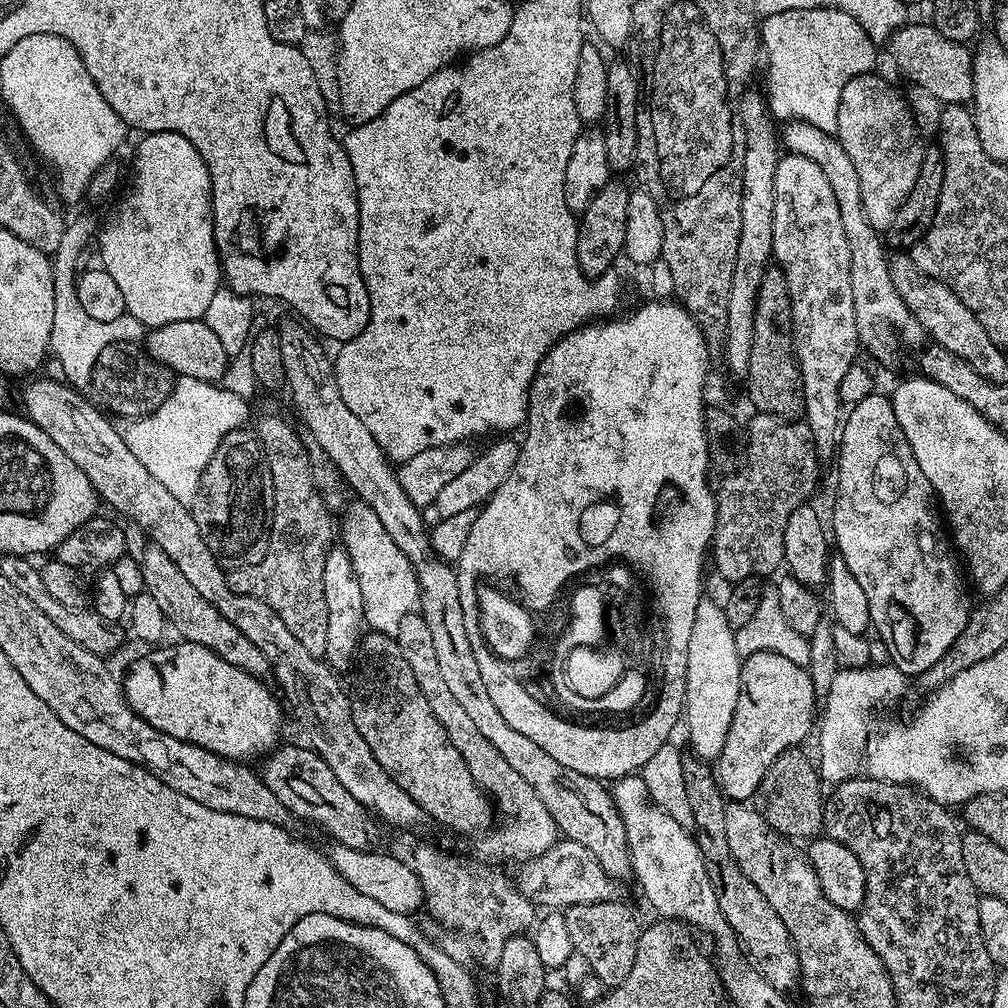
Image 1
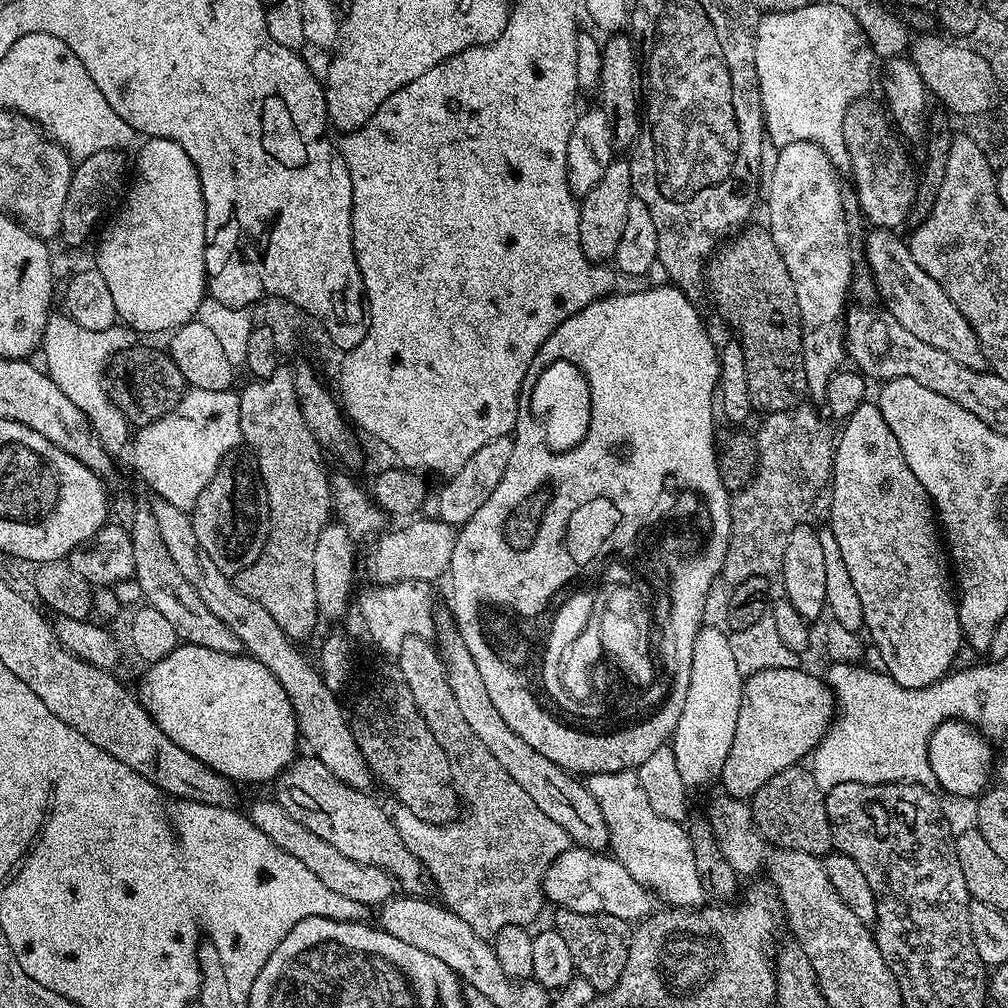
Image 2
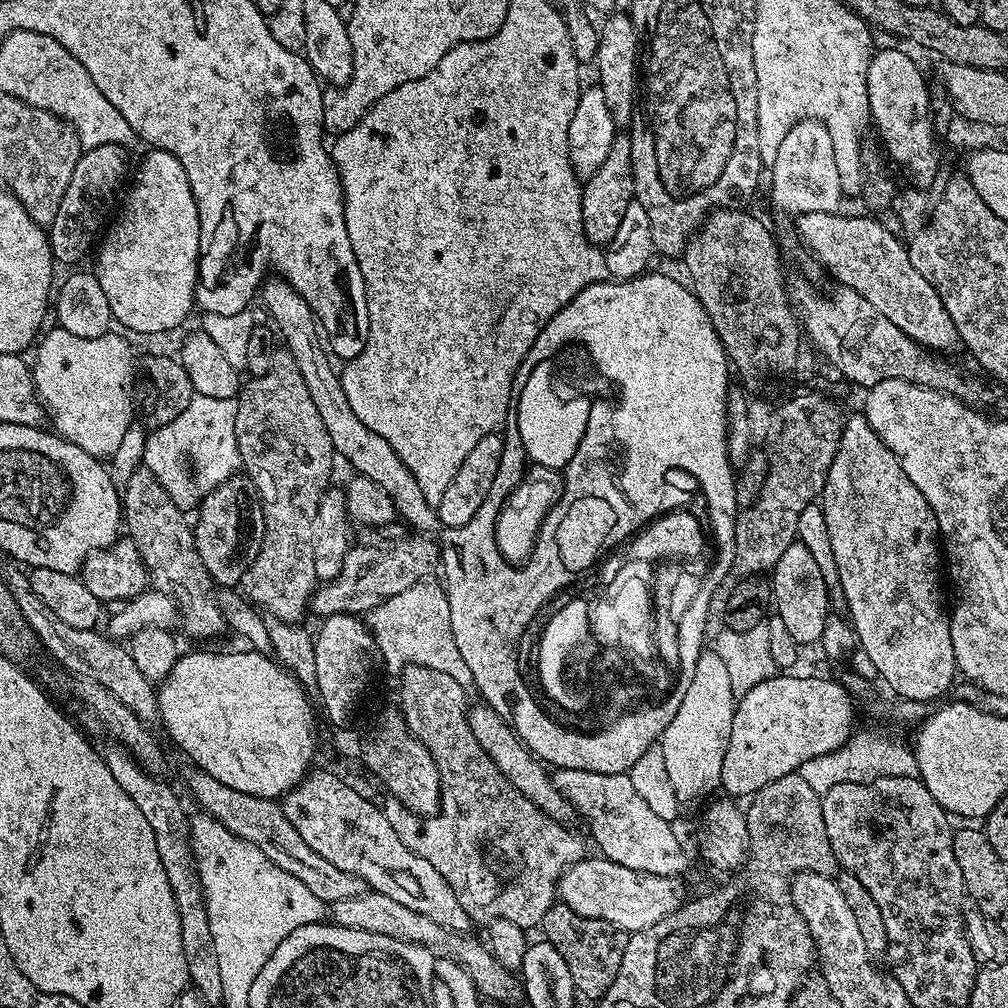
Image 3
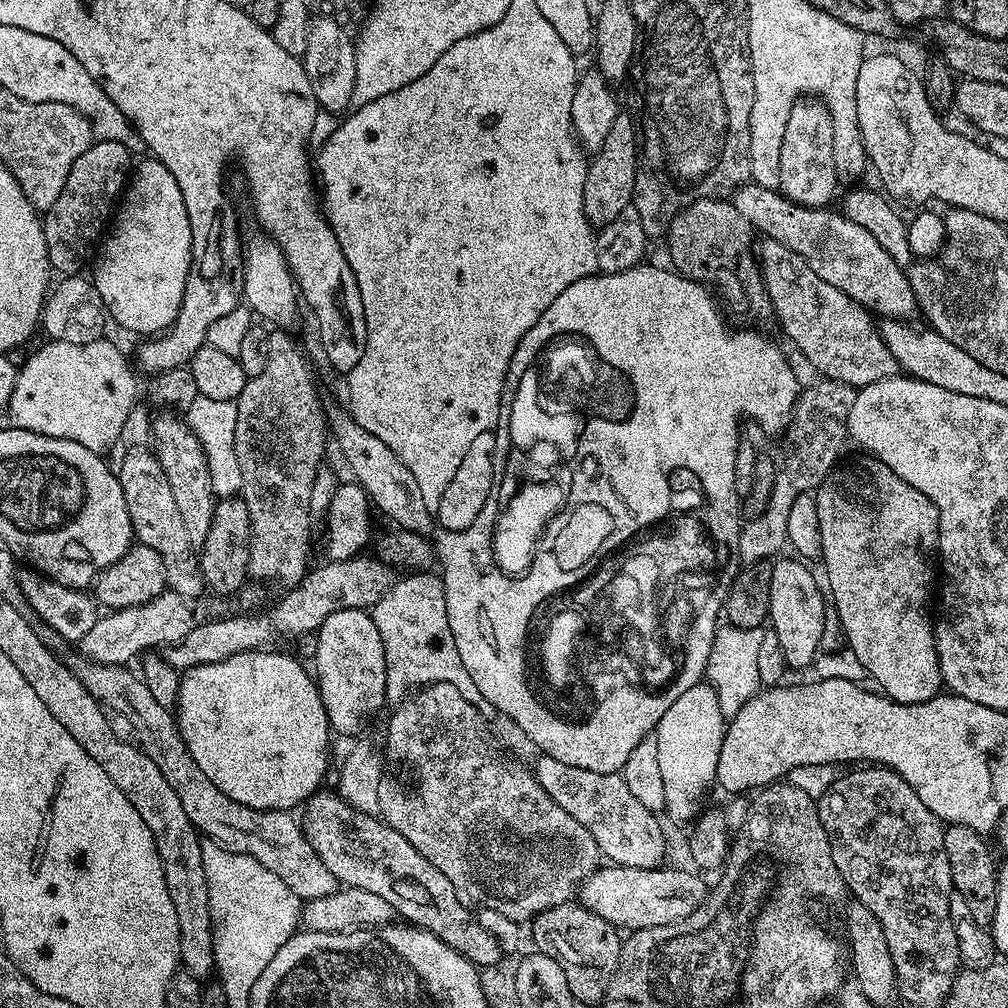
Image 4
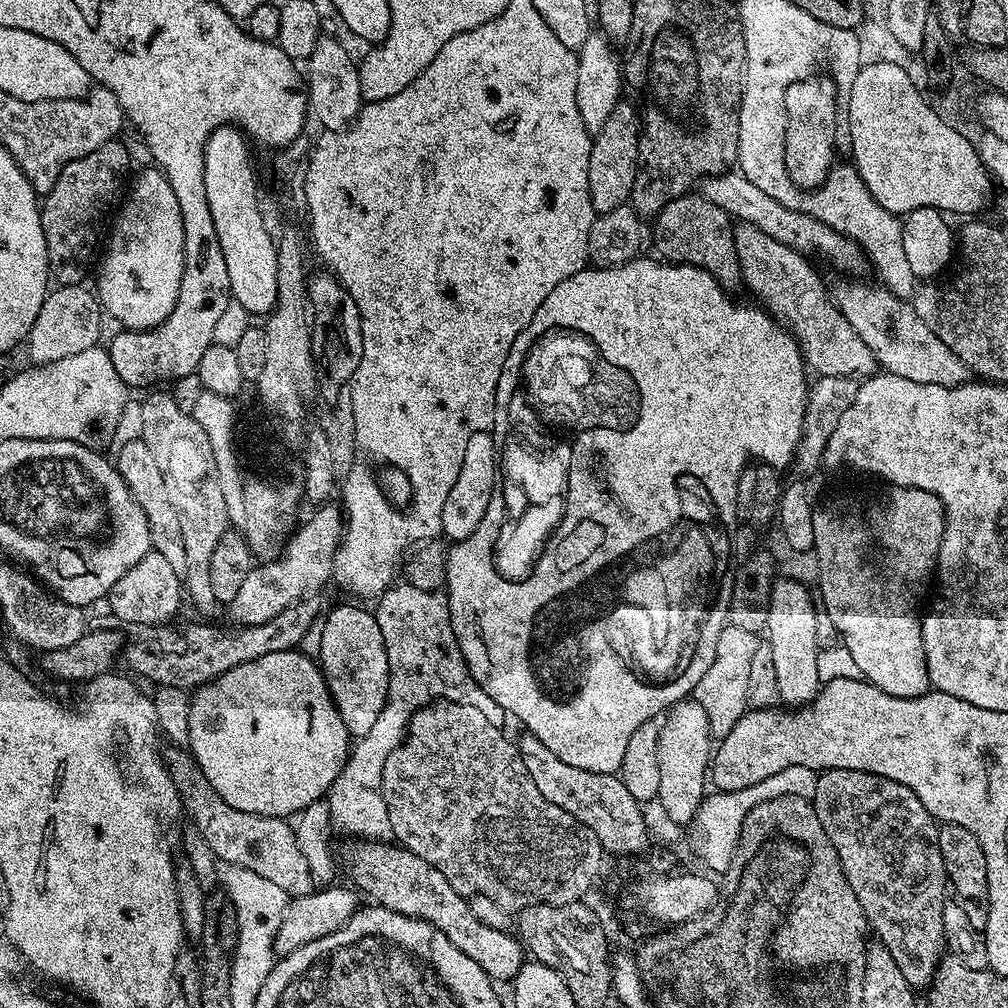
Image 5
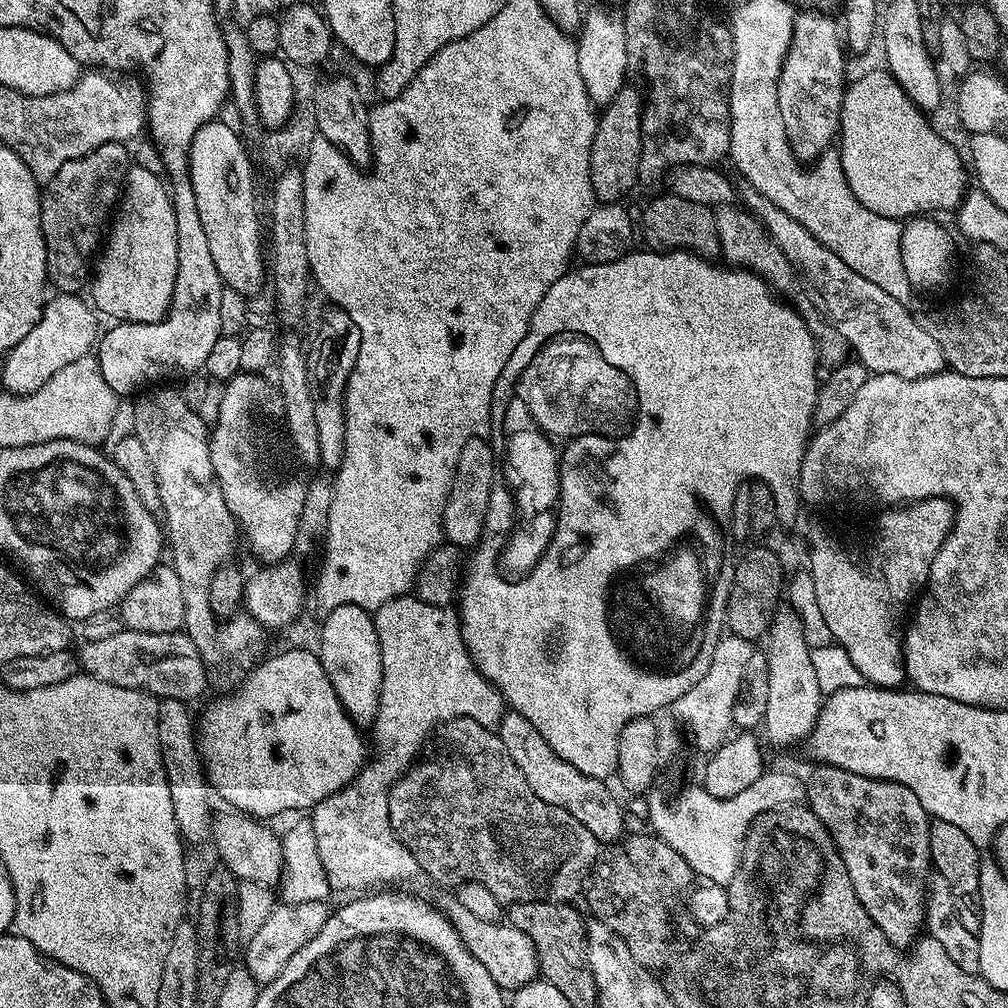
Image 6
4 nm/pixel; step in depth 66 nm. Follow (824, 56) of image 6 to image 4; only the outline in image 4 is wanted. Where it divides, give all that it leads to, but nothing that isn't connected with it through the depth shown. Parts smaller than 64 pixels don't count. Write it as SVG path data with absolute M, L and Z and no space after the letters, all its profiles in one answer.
M801 98L790 110L786 132L782 137L782 150L778 162L779 191L795 204L807 208L823 208L831 205L832 195L838 187L834 168L834 126L831 114L823 101L817 98Z

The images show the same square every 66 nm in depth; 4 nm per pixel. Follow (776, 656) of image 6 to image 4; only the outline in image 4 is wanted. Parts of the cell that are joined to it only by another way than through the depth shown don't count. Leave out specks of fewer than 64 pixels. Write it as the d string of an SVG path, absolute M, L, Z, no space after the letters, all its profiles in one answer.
M792 556L779 560L773 563L770 580L770 628L778 634L785 663L791 669L804 668L807 665L809 667L820 649L825 614L828 611L826 596L821 583L819 586L815 576L802 560Z

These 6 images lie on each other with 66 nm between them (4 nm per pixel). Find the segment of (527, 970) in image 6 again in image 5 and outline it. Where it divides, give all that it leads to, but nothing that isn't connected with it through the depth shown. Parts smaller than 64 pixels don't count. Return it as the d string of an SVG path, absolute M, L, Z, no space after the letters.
M362 838L349 844L352 845L344 852L344 864L348 867L348 876L353 880L351 883L364 896L366 894L372 899L369 901L375 902L381 908L388 908L391 912L424 920L430 926L442 930L442 934L446 934L446 938L450 938L450 942L454 942L454 946L458 946L458 950L462 950L462 954L466 954L466 958L470 958L473 962L478 962L478 966L482 966L482 970L492 981L511 982L516 979L518 970L526 963L526 949L523 943L512 932L494 930L491 926L485 926L482 922L478 922L478 918L474 918L474 913L470 911L468 900L460 896L458 890L454 890L454 886L450 886L448 879L437 868L430 866L428 860L418 858L418 854L392 842L377 842Z

